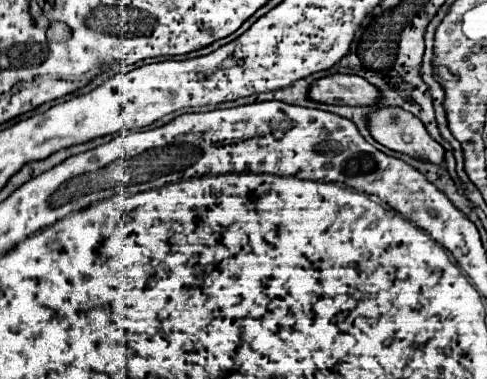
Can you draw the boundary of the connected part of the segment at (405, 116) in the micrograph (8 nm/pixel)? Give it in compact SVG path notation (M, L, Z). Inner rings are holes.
M381 107L381 109L373 111L371 115L367 115L367 127L369 127L371 137L387 149L405 153L405 155L415 157L415 159L431 161L431 163L437 163L437 165L443 163L445 149L427 133L425 125L413 113L407 113L401 107Z

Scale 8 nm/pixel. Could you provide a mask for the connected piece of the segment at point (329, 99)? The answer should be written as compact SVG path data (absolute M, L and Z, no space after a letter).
M327 75L311 83L307 97L329 105L375 105L375 87L355 75Z

